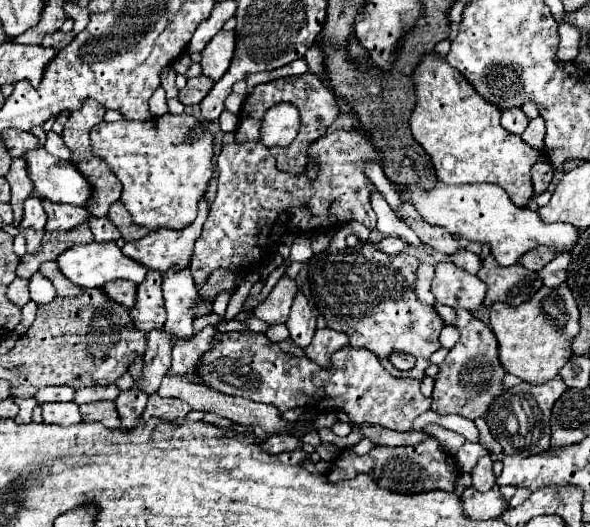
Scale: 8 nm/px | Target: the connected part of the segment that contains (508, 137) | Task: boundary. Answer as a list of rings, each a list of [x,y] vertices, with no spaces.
[[[431,52],[421,56],[413,72],[413,82],[417,102],[409,118],[409,128],[431,156],[439,180],[445,184],[491,182],[501,186],[513,204],[527,206],[533,196],[529,170],[539,160],[541,152],[531,148],[521,136],[501,128],[499,108],[479,96],[471,82],[439,54]]]

